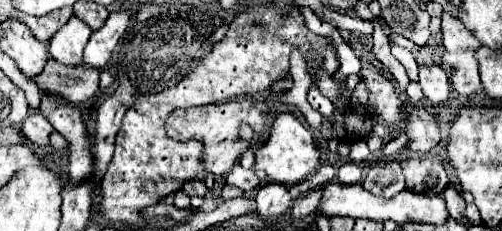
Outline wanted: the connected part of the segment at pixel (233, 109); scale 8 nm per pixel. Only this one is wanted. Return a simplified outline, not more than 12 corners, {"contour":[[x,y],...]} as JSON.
{"contour":[[256,99],[176,109],[166,119],[176,141],[198,139],[206,173],[220,177],[268,129]]}

